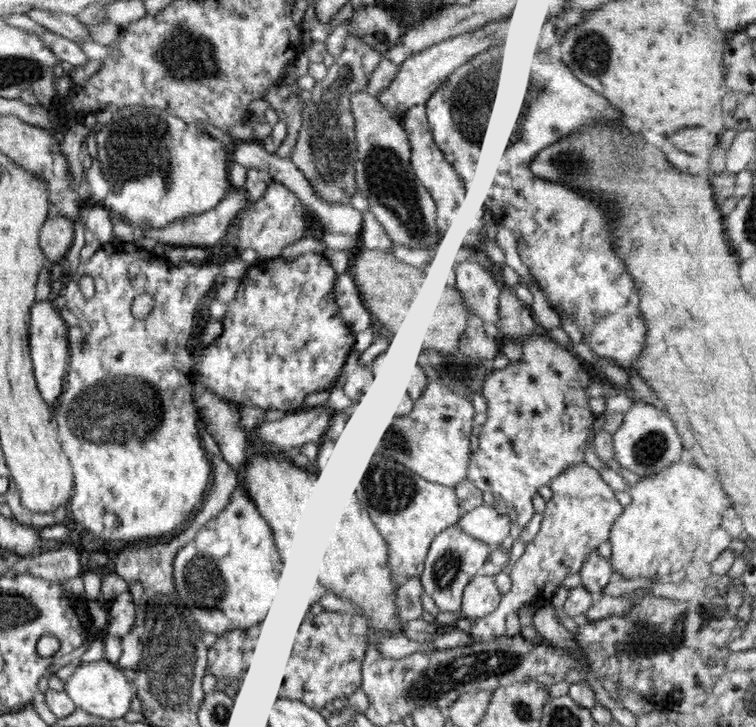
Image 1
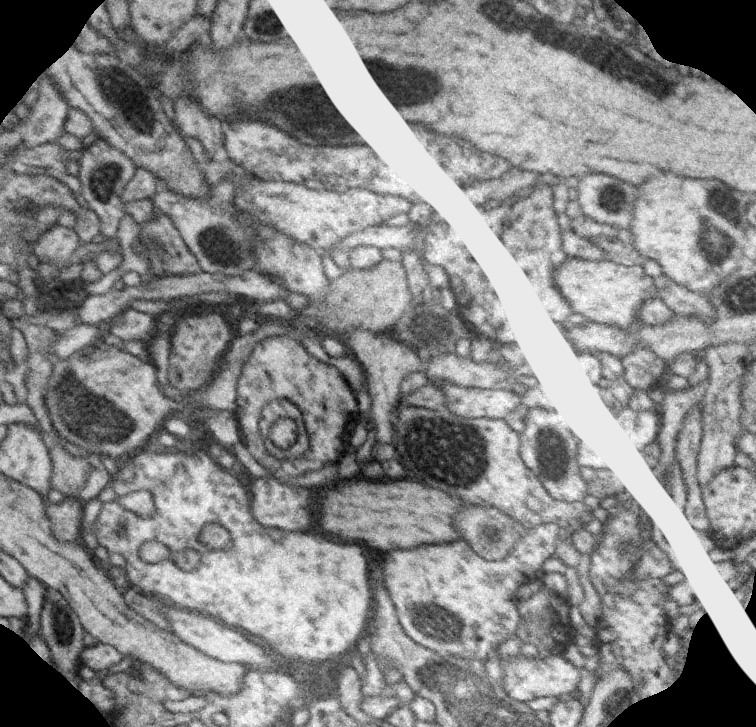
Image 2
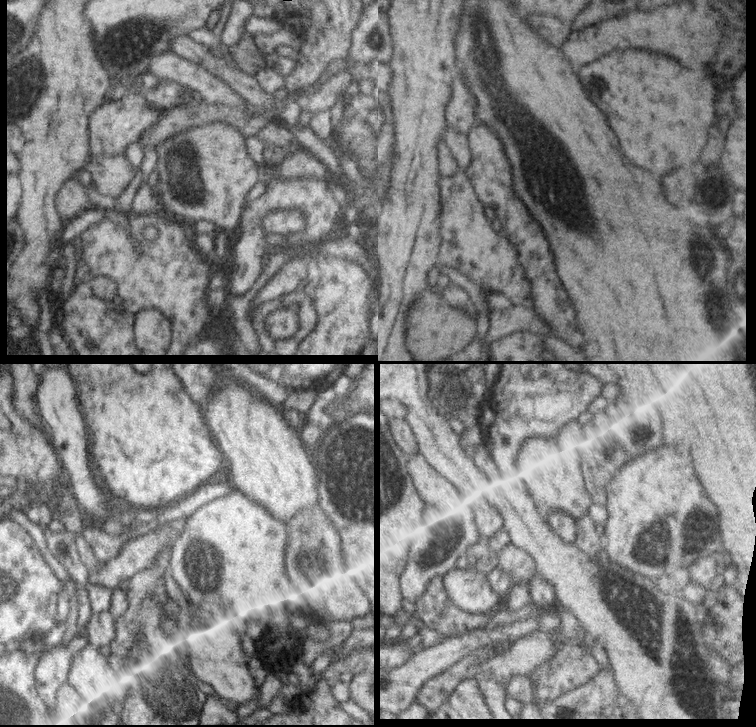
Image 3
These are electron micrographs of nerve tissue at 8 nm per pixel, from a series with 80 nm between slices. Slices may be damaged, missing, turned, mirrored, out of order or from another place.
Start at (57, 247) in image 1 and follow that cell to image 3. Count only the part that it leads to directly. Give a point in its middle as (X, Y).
(73, 200)

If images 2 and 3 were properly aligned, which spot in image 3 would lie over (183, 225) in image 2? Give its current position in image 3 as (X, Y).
(378, 131)

